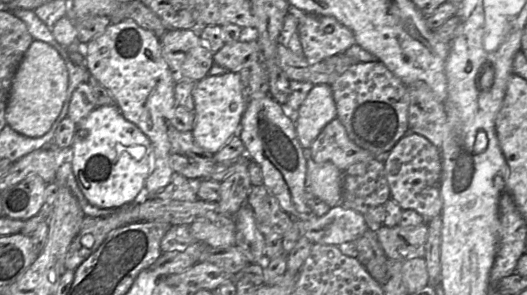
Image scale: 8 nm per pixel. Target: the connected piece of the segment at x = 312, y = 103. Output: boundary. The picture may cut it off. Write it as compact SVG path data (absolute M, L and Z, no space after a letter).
M316 84L295 114L296 132L301 146L310 150L324 127L337 118L331 86Z

